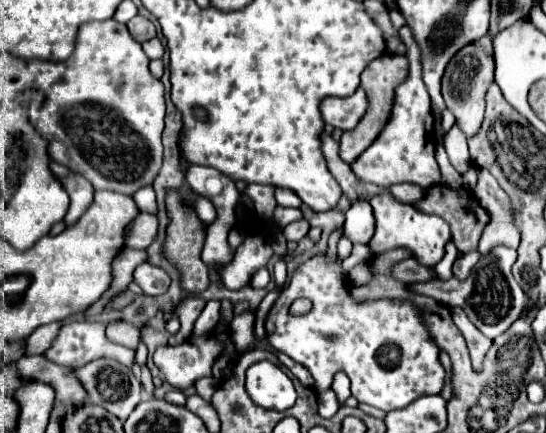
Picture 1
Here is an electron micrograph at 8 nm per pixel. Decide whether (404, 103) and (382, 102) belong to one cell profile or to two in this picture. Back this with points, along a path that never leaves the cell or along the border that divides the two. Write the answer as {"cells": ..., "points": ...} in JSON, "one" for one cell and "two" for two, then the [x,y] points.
{"cells":"two","points":[[374,141],[380,136],[381,130],[386,126],[391,117],[395,90],[398,88],[398,85],[401,85],[406,80],[409,73],[409,64]]}

